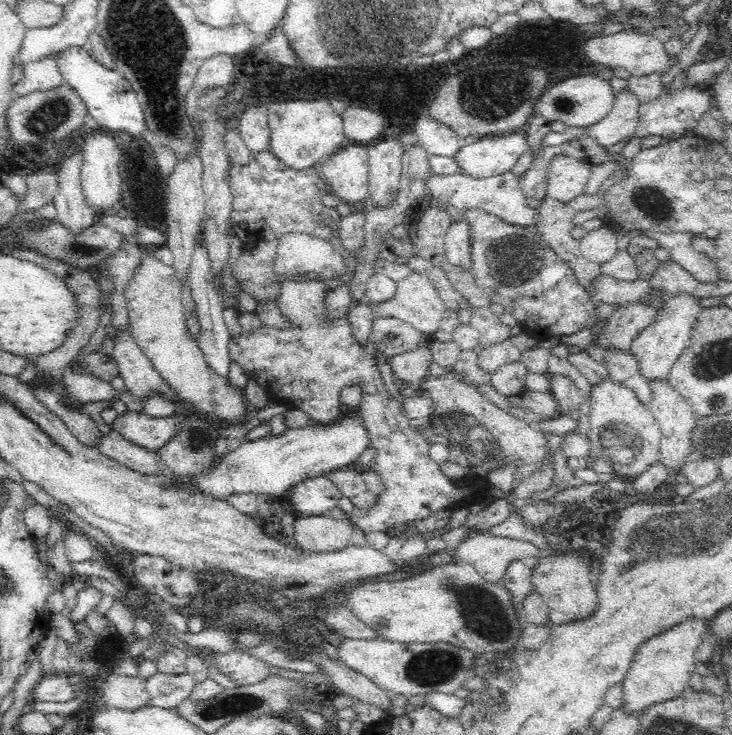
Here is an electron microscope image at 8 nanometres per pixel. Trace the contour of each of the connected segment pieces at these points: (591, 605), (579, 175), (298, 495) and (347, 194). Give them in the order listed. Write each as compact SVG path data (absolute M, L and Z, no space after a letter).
M575 552L560 555L548 553L536 561L531 574L531 583L535 591L547 602L549 620L552 624L560 626L559 624L581 621L596 610L597 594L590 580L588 566Z
M556 156L547 171L547 195L560 202L570 202L584 192L591 170L586 162Z
M326 475L310 476L300 480L286 498L293 504L296 515L328 516L331 517L333 508L342 497L338 486Z
M345 144L339 152L316 164L319 175L328 183L329 192L342 202L367 202L369 178L369 152L367 146Z

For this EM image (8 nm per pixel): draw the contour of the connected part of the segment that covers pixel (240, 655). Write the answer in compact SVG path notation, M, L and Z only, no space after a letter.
M214 652L213 659L218 670L240 687L256 684L269 675L269 665L246 652Z

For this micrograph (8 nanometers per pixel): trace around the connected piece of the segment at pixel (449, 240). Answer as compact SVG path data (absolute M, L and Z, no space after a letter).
M464 216L461 220L451 222L446 231L444 248L446 257L452 265L471 270L470 223Z

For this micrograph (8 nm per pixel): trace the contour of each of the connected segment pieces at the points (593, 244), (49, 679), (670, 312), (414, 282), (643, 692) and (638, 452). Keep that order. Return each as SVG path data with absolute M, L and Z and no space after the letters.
M603 226L588 231L579 240L579 249L581 255L588 259L590 263L598 263L599 265L608 262L614 253L618 250L618 238L612 227L604 228Z
M54 671L40 677L30 694L33 702L68 702L74 698L72 688L65 674Z
M683 292L670 296L665 302L664 310L660 312L660 316L656 315L656 320L644 328L636 338L634 338L631 346L630 353L634 355L642 375L646 377L646 381L650 382L654 379L666 379L672 365L676 359L684 352L684 348L689 343L692 330L698 324L698 317L705 310L704 306L700 306L700 299Z
M416 272L397 283L396 292L390 300L378 304L370 303L370 306L373 310L373 318L398 318L429 338L439 330L439 322L447 310L445 302L440 298L432 281L427 276Z
M696 617L687 618L684 622L676 624L668 631L652 636L637 648L630 668L622 680L624 698L622 709L626 713L640 716L640 712L653 704L677 697L686 687L696 671L695 650L708 631L709 623Z
M608 375L590 390L589 428L586 438L591 442L591 451L612 464L615 475L626 482L633 482L648 471L659 458L662 436L656 419L632 389L612 381Z

